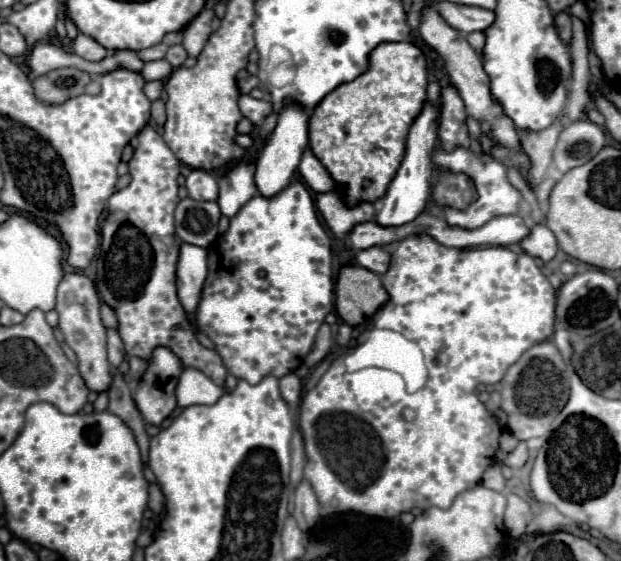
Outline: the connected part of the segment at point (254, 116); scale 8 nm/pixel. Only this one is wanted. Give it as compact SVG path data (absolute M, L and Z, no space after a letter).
M241 96L239 108L241 108L241 114L249 118L255 126L261 126L263 120L273 112L273 104L269 100L255 100L251 96Z

